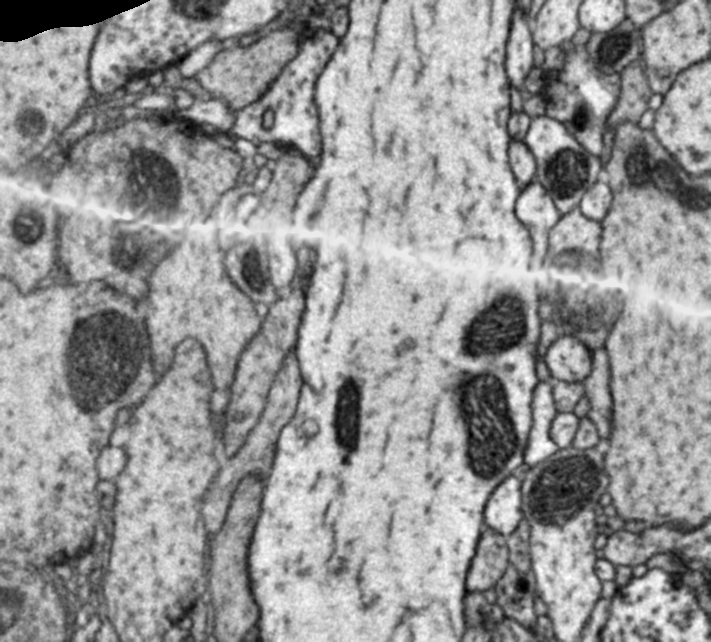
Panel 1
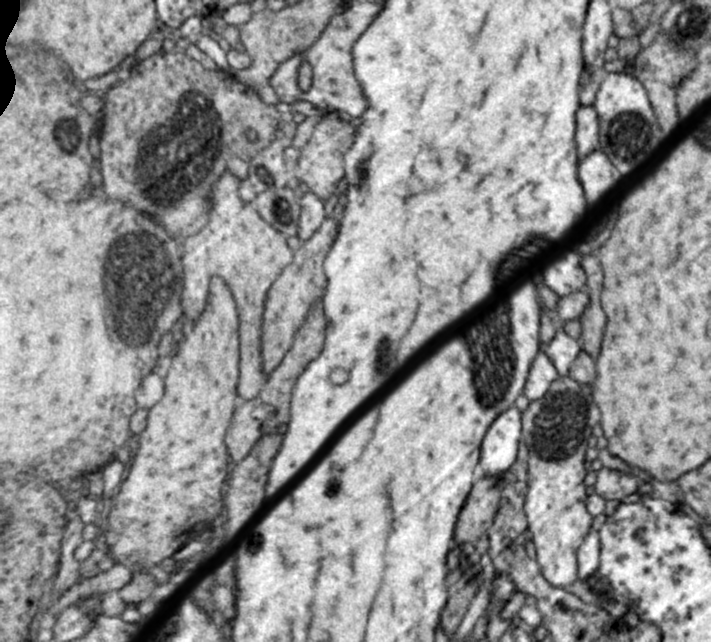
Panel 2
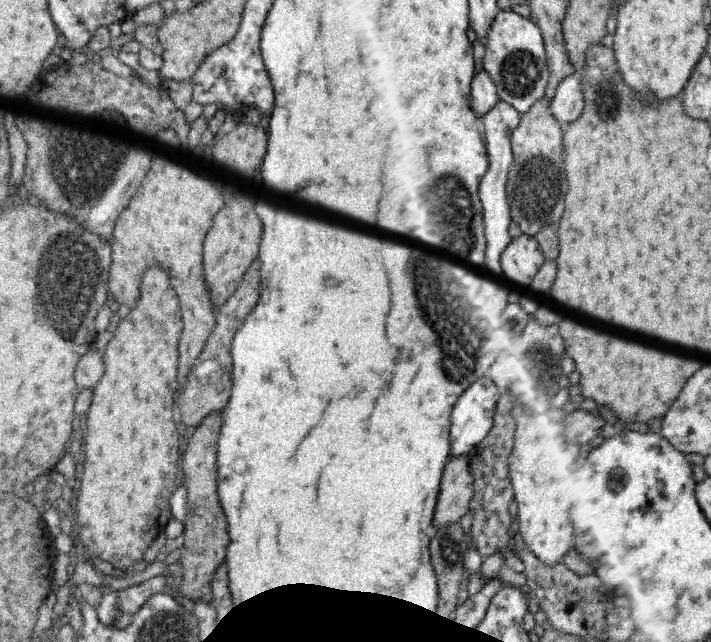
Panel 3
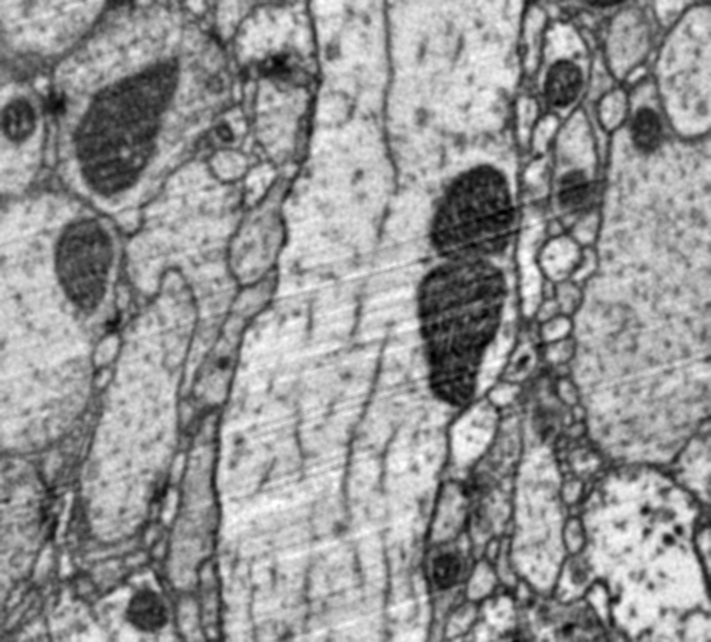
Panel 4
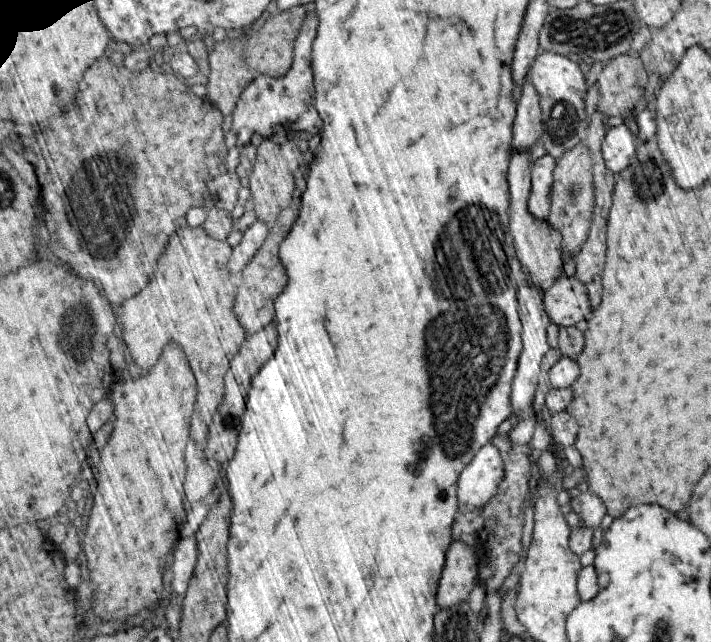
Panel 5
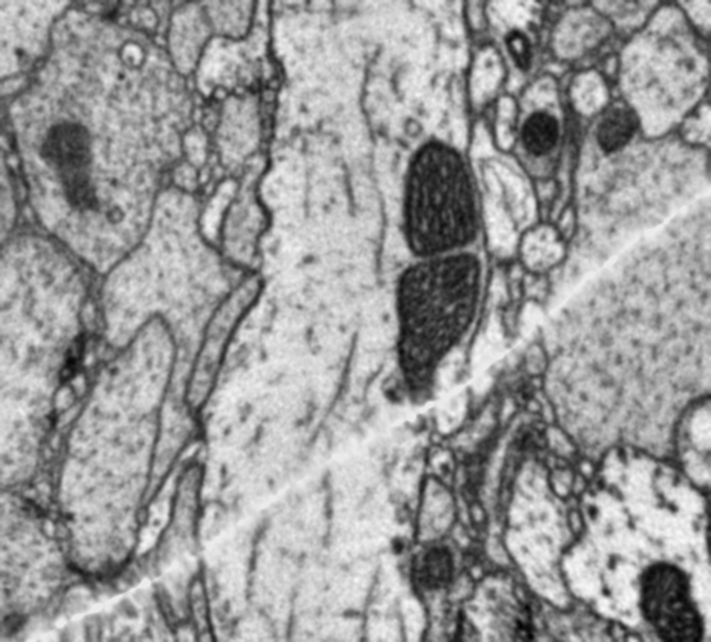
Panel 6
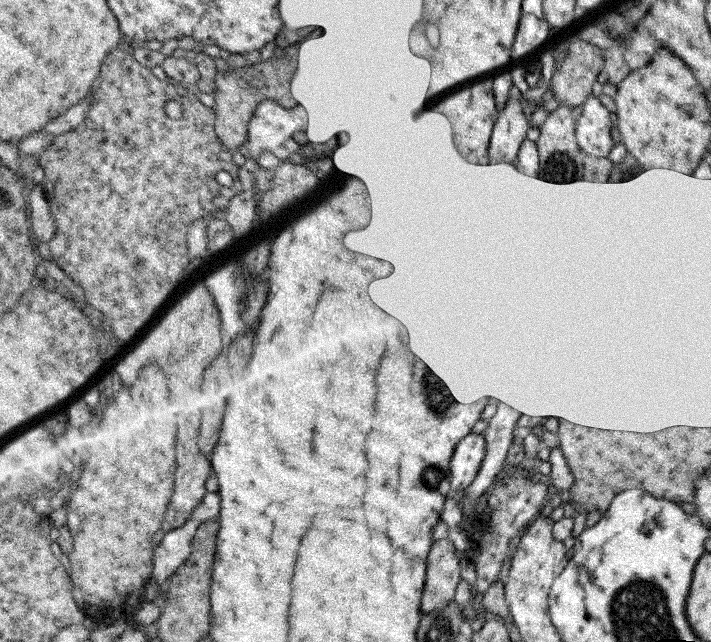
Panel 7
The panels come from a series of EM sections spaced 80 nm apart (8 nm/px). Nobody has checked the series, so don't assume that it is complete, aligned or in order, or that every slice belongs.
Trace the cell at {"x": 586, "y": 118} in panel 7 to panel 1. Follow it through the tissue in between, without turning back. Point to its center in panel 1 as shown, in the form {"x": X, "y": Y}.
{"x": 597, "y": 203}

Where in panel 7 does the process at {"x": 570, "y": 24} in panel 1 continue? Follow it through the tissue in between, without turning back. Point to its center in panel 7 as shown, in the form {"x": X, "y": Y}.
{"x": 560, "y": 6}

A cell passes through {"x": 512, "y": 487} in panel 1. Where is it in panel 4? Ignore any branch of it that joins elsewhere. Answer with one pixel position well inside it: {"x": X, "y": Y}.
{"x": 473, "y": 435}

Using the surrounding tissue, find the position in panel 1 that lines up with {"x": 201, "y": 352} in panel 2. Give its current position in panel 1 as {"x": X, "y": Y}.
{"x": 171, "y": 415}

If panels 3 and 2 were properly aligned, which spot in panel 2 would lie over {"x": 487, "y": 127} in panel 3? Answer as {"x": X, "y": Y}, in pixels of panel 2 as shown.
{"x": 584, "y": 182}

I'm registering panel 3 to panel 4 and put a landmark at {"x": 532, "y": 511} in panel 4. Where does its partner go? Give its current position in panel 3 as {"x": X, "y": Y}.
{"x": 536, "y": 492}

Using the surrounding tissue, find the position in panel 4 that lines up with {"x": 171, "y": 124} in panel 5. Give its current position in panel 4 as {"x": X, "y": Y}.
{"x": 179, "y": 60}

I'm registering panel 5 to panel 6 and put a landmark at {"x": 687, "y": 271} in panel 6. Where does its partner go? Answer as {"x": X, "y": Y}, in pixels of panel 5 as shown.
{"x": 710, "y": 342}

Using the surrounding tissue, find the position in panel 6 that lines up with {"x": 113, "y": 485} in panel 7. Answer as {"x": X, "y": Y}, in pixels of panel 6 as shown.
{"x": 94, "y": 466}

